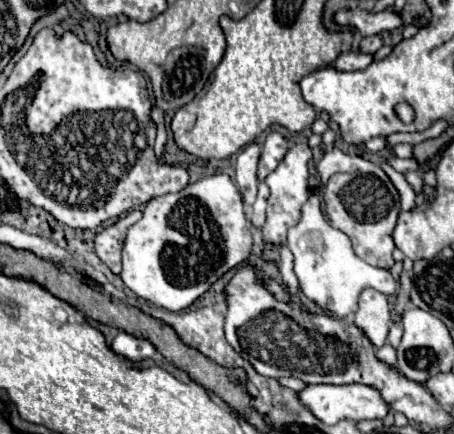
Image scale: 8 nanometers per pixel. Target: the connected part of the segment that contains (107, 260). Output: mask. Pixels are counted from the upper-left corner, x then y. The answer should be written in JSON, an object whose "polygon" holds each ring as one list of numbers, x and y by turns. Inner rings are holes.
{"polygon":[[132,210,128,212,124,218,120,218,118,222,106,226,102,232,96,234,96,240,94,240,94,246,96,246,96,254,98,258,114,272,114,274,120,274,120,250,122,250,122,244,124,244,124,236,126,236,126,230,128,226,132,226,138,218,142,216,140,210]]}

